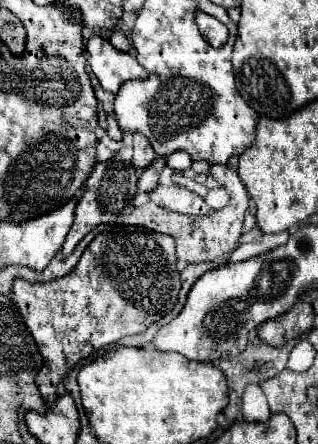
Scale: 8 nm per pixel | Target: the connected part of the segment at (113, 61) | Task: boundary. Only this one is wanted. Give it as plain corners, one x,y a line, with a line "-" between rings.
91,37
87,43
89,67
99,79
101,87
109,93
117,93
125,81
147,79
147,71
129,53
117,51
109,41
101,37

